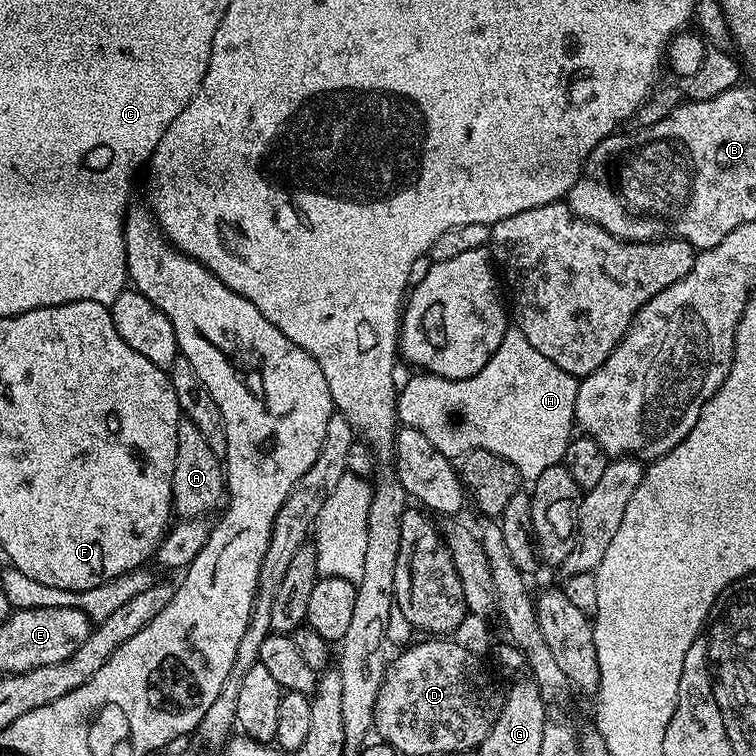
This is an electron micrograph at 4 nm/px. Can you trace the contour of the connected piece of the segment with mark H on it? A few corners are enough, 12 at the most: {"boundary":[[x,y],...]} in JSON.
{"boundary":[[509,326],[470,378],[410,377],[396,414],[450,458],[563,461],[577,377]]}

